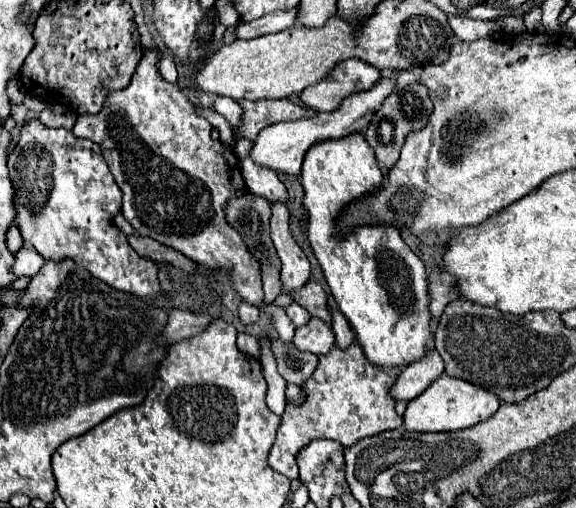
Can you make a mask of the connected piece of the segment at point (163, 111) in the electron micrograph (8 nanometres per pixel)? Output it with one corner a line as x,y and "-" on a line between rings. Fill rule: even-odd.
146,49
132,75
130,85
122,91
110,93
98,115
78,115
72,133
82,139
92,139
100,145
102,155
116,179
116,185
124,193
122,215
140,235
152,237
158,243
180,251
194,263
200,263
210,269
228,271
234,291
240,293
246,303
258,307
260,313
266,313
272,319
280,341
290,343
294,337
292,321
284,315
282,307
274,303
264,303
258,263
246,251
246,245
242,243
238,231
226,221
224,207
228,199
248,193
240,173
240,159
236,157
232,147
210,137
212,125
204,117
196,115
196,105
182,93
178,83
168,83
166,79
162,79
156,61
156,49

